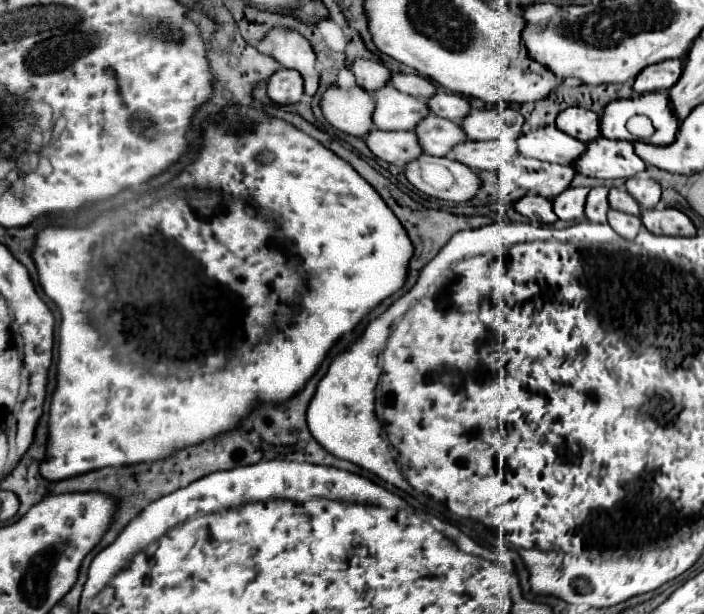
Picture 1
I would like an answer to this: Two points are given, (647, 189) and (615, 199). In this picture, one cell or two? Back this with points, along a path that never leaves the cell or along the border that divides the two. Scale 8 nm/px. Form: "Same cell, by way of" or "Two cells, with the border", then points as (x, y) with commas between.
Two cells, with the border (624, 188), (639, 205)

